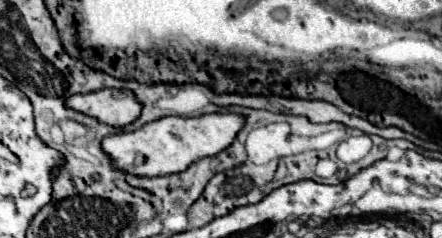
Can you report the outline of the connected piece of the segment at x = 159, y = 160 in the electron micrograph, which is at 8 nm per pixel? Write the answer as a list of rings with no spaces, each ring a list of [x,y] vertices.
[[[204,114],[198,118],[166,116],[156,122],[148,122],[134,132],[112,134],[102,140],[102,152],[110,158],[116,170],[134,176],[166,176],[186,170],[200,158],[214,156],[228,148],[240,128],[244,126],[244,116],[238,114]]]

